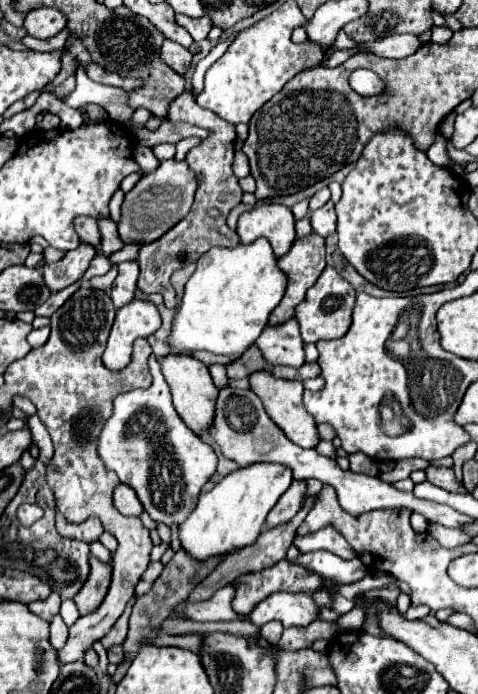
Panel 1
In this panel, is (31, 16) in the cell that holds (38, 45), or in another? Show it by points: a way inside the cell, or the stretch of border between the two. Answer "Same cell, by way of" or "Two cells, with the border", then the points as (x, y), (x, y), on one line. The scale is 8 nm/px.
Two cells, with the border (28, 35), (35, 37), (36, 39), (47, 40), (58, 35), (58, 33), (60, 33), (66, 27)

